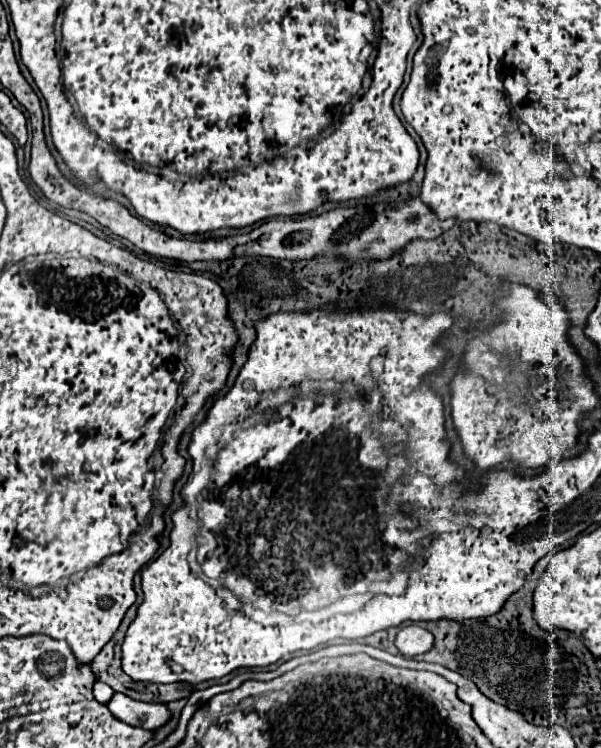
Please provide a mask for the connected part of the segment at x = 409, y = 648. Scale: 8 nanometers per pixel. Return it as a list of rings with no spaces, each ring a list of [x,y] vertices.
[[[416,624],[402,628],[402,632],[398,632],[398,636],[396,636],[396,646],[402,652],[402,656],[406,656],[406,658],[428,652],[432,648],[432,644],[434,644],[432,632],[428,632],[426,628],[420,628]]]

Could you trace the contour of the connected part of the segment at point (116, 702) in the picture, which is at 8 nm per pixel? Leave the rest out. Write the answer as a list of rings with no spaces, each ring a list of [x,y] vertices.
[[[114,692],[114,696],[108,700],[108,710],[122,722],[130,726],[138,726],[144,730],[154,730],[168,722],[170,712],[164,704],[152,704],[152,702],[138,702],[128,698],[122,692]]]

